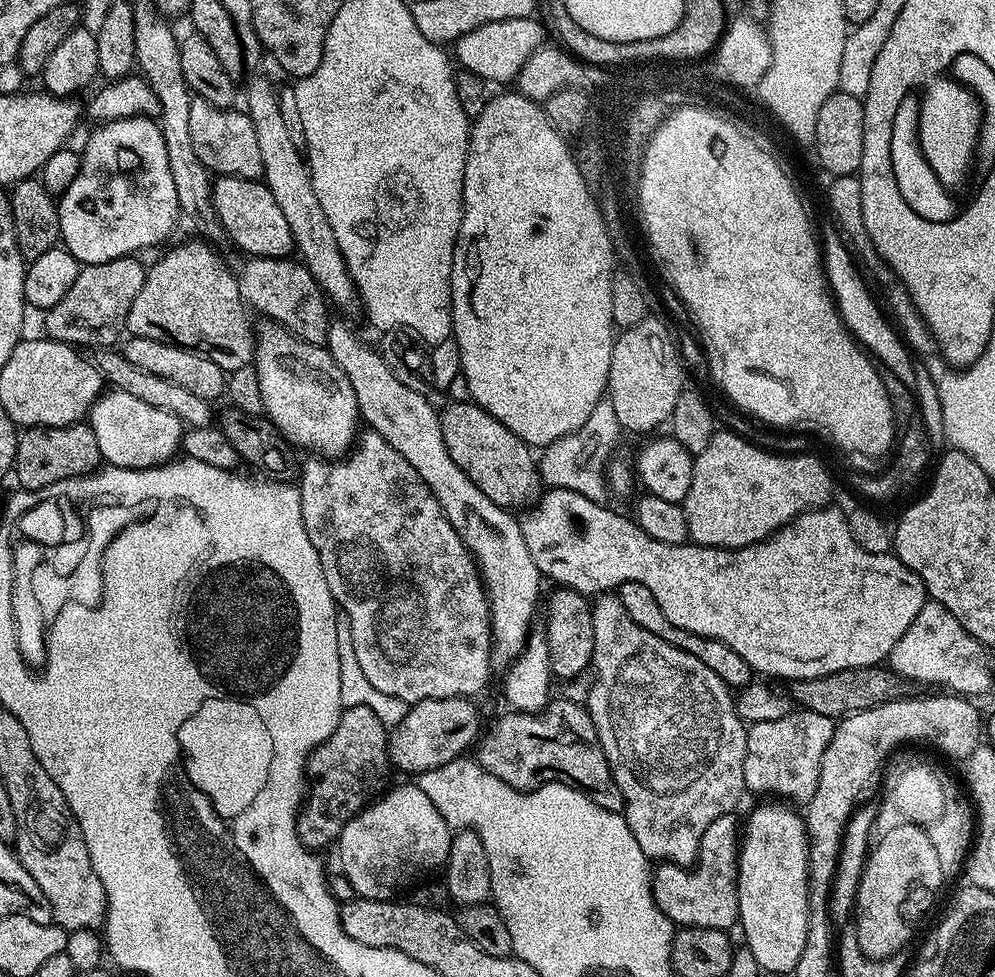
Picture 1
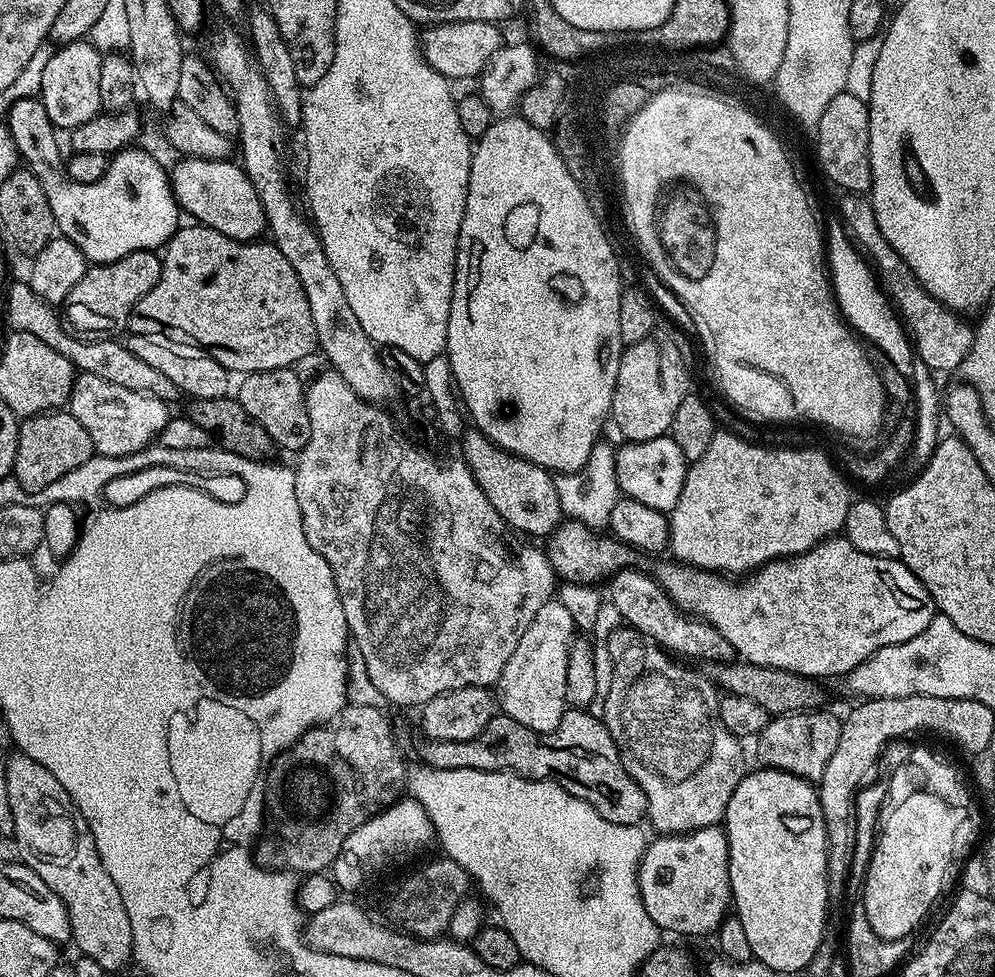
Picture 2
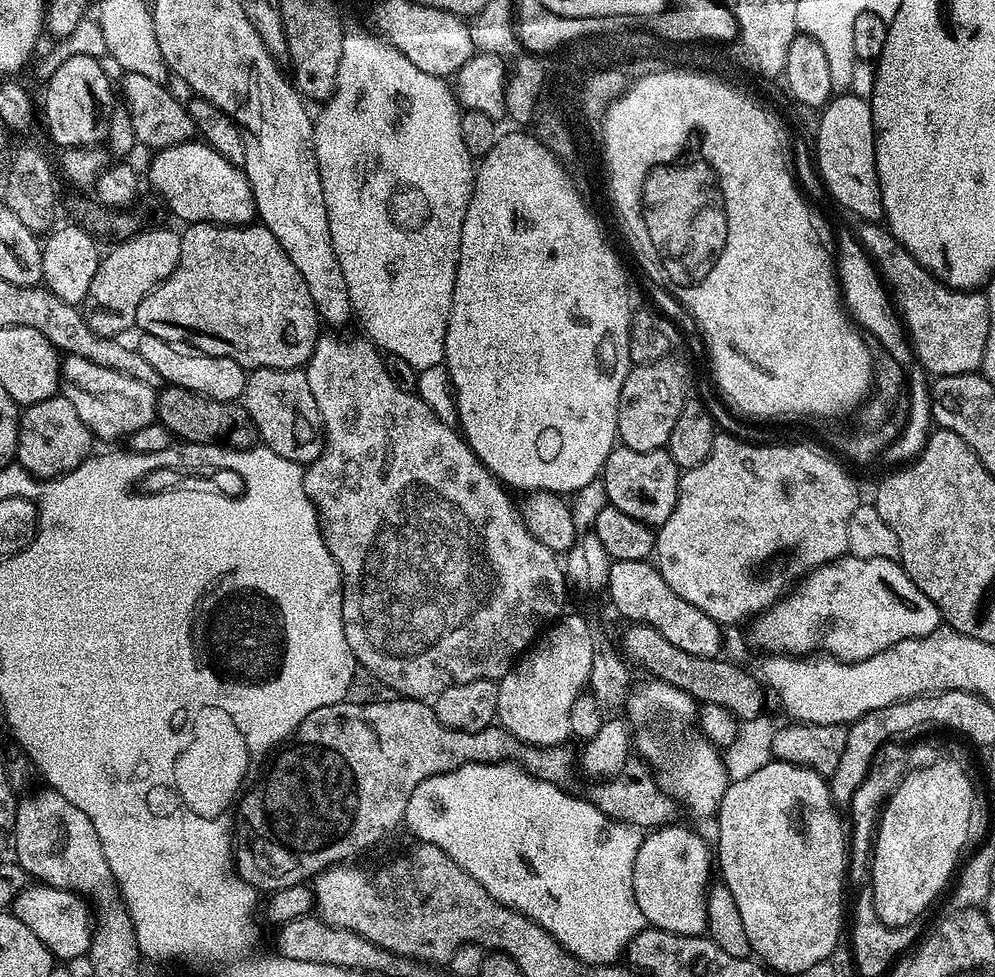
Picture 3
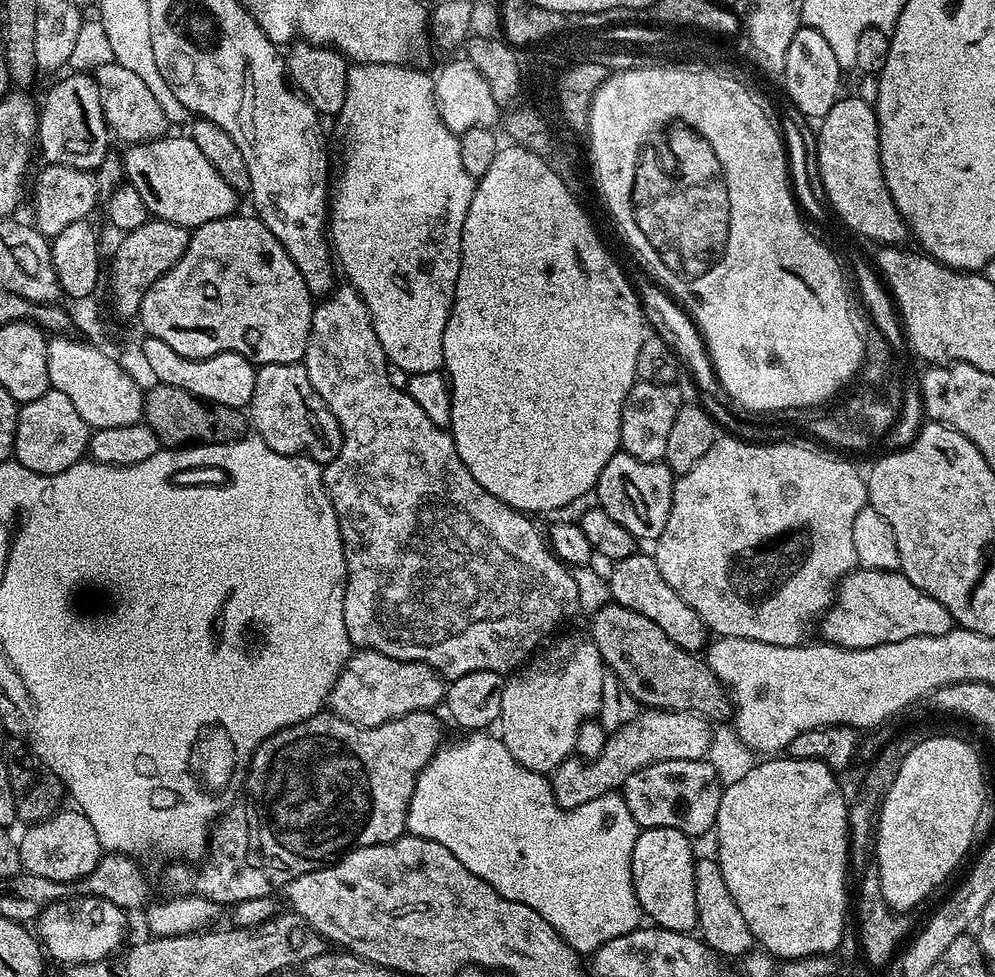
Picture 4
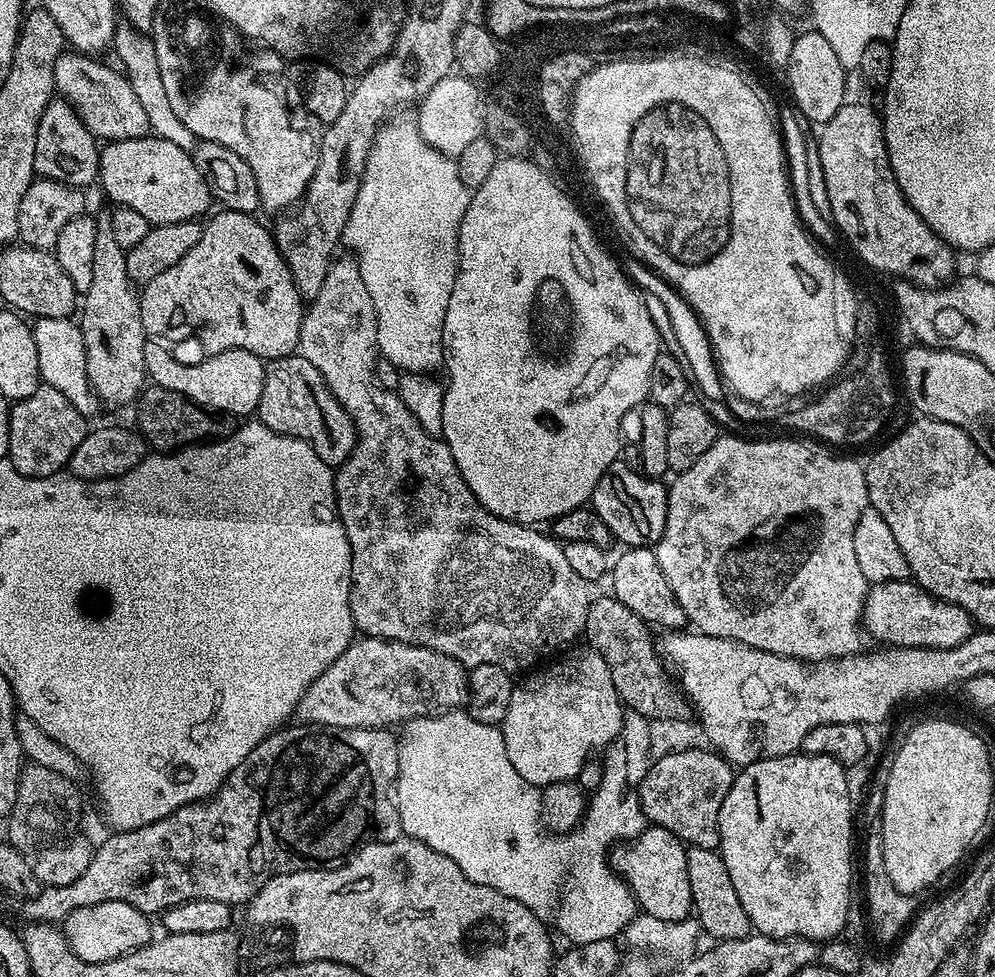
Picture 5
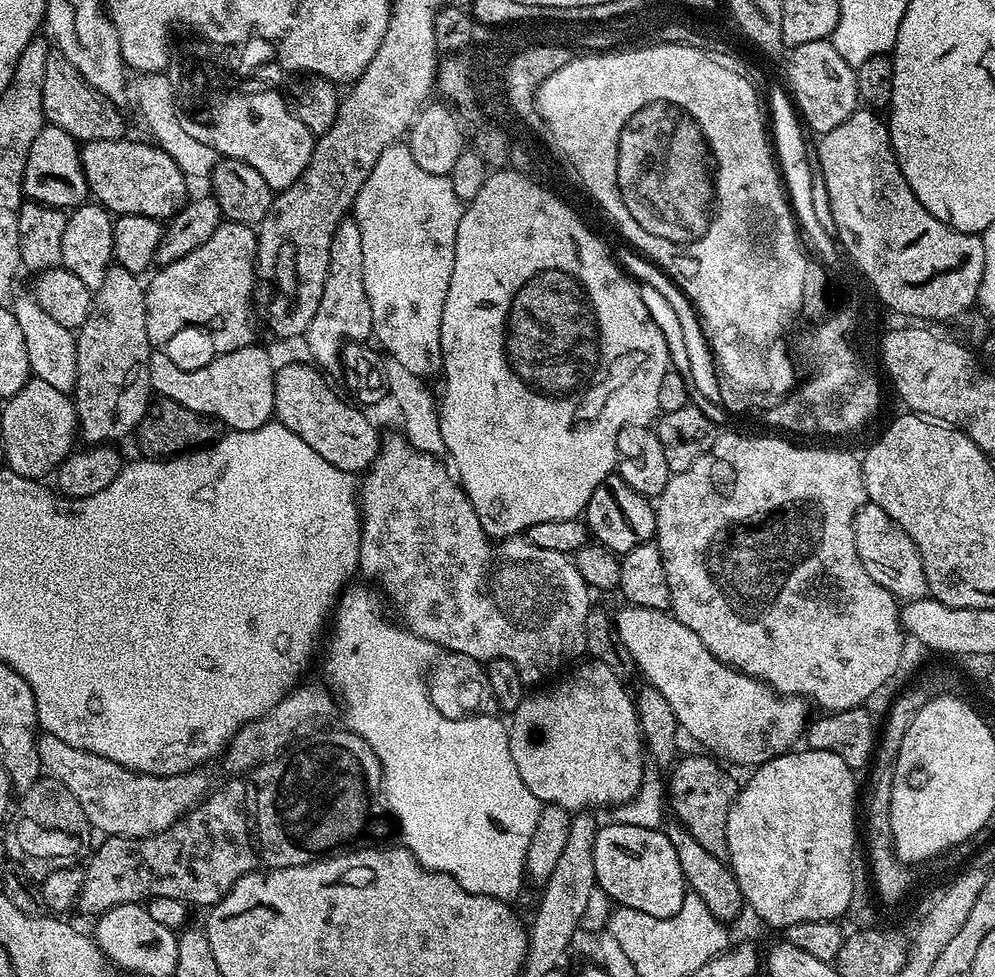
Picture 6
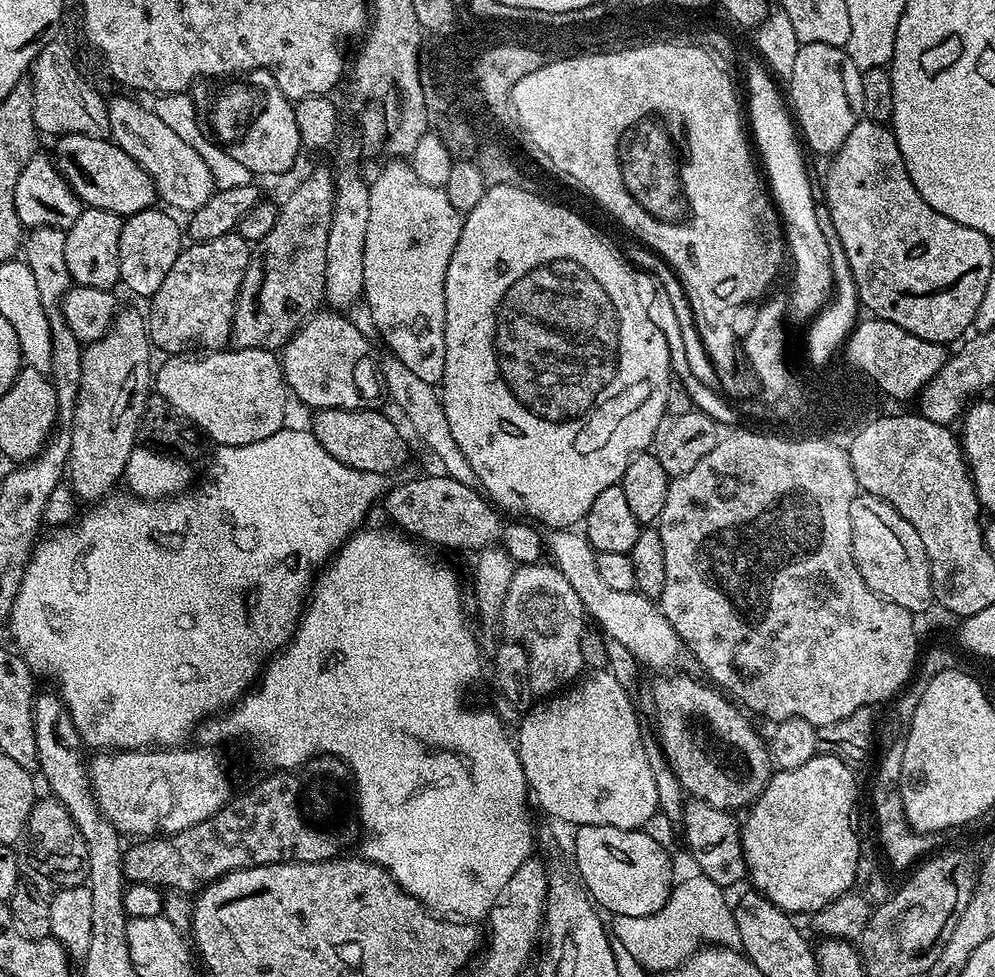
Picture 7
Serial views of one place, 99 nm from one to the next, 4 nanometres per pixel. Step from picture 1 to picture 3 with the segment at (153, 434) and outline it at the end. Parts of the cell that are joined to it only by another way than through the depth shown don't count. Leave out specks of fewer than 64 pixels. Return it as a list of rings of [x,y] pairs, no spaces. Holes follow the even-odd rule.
[[[65,355],[60,366],[60,387],[62,394],[78,412],[78,418],[87,426],[93,437],[104,440],[123,441],[134,430],[156,420],[157,389],[138,382],[118,370],[106,370],[106,366],[94,366],[86,358]]]

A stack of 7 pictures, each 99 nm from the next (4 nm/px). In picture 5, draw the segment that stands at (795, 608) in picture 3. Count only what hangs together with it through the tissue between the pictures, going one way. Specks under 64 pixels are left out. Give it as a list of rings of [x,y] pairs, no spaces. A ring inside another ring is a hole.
[[[911,579],[885,580],[869,587],[864,600],[862,628],[879,643],[894,648],[953,648],[973,635],[974,621],[949,600],[938,600]]]

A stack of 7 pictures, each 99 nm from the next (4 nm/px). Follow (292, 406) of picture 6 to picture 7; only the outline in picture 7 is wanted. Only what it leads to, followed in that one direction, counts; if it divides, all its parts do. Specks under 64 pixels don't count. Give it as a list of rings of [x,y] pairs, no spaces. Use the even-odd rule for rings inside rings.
[[[321,408],[310,424],[316,440],[338,462],[363,472],[395,473],[395,468],[408,456],[404,436],[388,416],[367,408]]]

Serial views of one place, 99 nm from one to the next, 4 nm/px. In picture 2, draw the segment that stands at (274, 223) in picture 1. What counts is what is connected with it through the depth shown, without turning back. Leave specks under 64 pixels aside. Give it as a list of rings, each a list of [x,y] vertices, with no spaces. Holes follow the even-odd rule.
[[[197,156],[180,158],[180,161],[170,168],[172,193],[175,194],[176,203],[181,209],[187,215],[188,212],[192,215],[193,221],[235,240],[261,239],[265,235],[266,225],[258,190],[254,190],[254,182],[250,182],[243,167],[239,163],[232,163],[231,159],[203,160]]]

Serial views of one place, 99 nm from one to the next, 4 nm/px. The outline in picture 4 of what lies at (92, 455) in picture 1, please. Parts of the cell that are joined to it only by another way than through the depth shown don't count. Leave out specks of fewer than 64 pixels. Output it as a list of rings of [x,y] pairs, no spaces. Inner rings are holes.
[[[49,390],[34,402],[19,405],[16,414],[16,447],[14,459],[26,470],[43,476],[53,476],[85,459],[90,429],[87,422],[74,410],[66,394]]]

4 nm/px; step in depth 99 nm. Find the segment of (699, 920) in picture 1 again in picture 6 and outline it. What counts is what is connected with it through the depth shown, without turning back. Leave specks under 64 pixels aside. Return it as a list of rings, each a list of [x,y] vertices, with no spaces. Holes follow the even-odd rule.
[[[609,822],[608,825],[597,827],[594,838],[594,874],[596,887],[608,897],[613,905],[624,905],[640,910],[654,918],[670,918],[680,910],[686,893],[682,867],[678,864],[678,856],[670,844],[664,830],[647,828],[646,826],[630,826]]]

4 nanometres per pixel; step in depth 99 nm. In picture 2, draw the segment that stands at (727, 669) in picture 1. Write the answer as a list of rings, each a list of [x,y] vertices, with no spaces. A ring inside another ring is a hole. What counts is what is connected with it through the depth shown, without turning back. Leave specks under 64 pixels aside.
[[[639,567],[623,568],[607,581],[606,596],[612,599],[612,608],[621,616],[627,627],[639,632],[646,640],[664,649],[676,658],[683,658],[688,662],[701,660],[707,666],[730,664],[737,659],[734,646],[726,639],[722,630],[710,626],[705,620],[682,612],[680,607],[666,594],[655,575],[639,572]],[[685,656],[685,657],[684,657]],[[688,659],[688,660],[687,660]]]

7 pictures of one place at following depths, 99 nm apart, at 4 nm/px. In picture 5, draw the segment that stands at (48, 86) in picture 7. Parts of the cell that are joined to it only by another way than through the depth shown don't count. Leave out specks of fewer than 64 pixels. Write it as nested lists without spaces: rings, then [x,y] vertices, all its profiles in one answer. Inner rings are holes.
[[[65,50],[58,62],[54,62],[55,91],[75,108],[84,119],[84,125],[101,141],[129,140],[149,135],[146,106],[142,106],[138,94],[134,94],[134,86],[128,77],[123,71],[115,67],[112,69],[98,60],[75,50]]]

